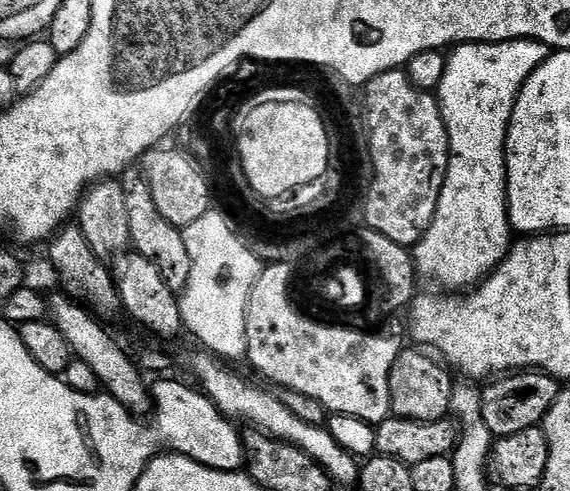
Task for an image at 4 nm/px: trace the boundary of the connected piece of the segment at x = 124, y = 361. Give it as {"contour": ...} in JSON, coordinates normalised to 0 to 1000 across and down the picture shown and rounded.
{"contour":[[[102,599],[102,603],[86,603],[82,611],[82,631],[89,642],[89,658],[104,672],[104,680],[111,680],[111,688],[118,688],[118,705],[125,705],[130,727],[146,737],[153,737],[153,745],[160,745],[160,754],[167,754],[167,770],[177,774],[179,792],[189,804],[204,811],[205,817],[216,825],[221,835],[232,839],[235,847],[242,851],[254,851],[263,845],[268,829],[268,811],[265,804],[263,784],[254,784],[256,768],[251,764],[242,735],[233,733],[218,717],[216,711],[205,703],[205,692],[182,668],[179,654],[172,646],[165,644],[161,633],[154,625],[144,623],[137,613],[112,601]]]}

